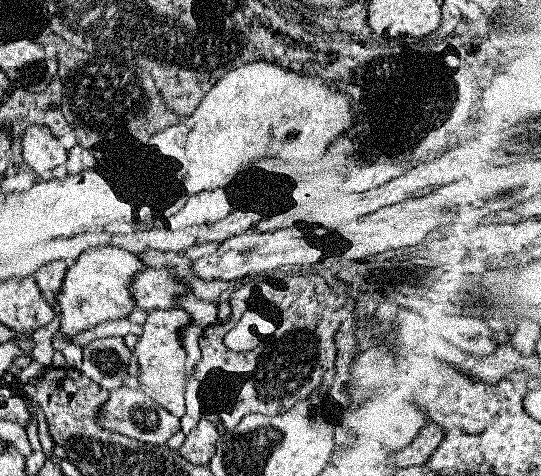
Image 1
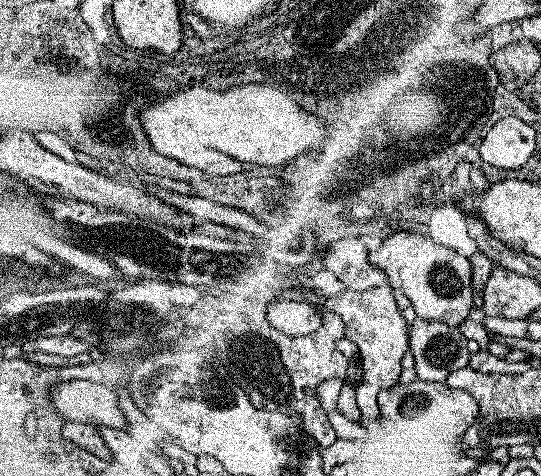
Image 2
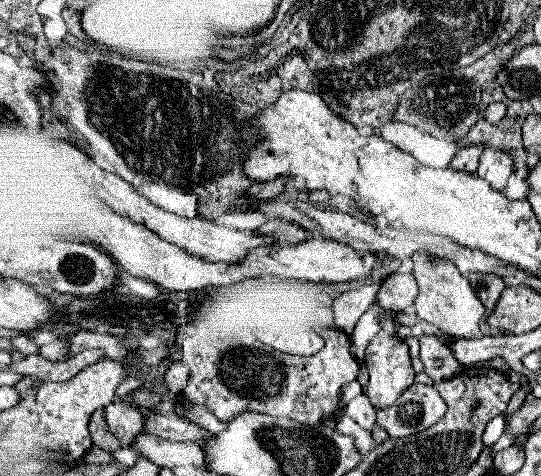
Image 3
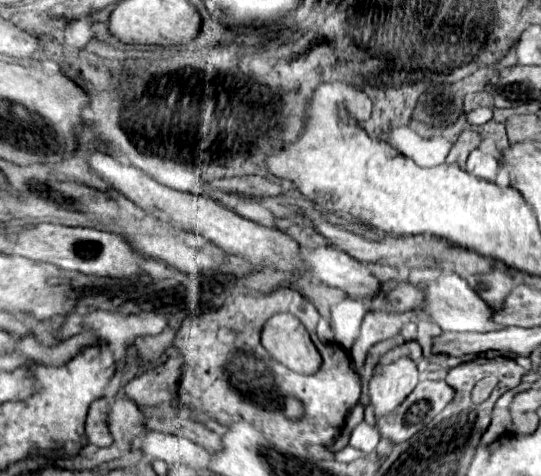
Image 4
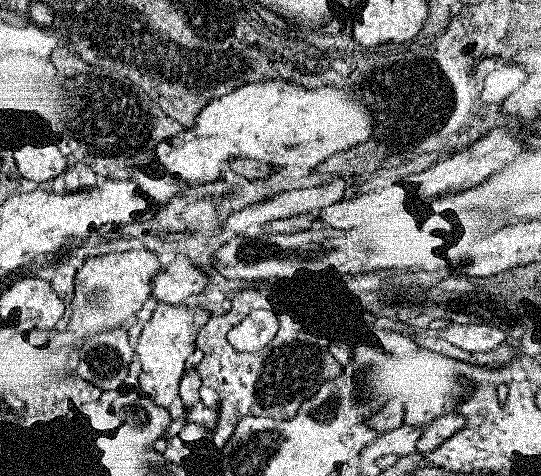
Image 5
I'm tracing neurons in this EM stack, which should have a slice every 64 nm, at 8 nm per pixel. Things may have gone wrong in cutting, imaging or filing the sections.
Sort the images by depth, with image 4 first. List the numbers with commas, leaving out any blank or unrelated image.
4, 3, 1, 5, 2

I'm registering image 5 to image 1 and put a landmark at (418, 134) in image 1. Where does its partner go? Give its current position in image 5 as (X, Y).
(414, 142)

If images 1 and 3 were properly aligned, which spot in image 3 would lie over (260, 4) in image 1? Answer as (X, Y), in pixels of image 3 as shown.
(287, 35)

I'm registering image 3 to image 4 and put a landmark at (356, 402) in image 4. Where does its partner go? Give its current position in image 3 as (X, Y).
(353, 379)

